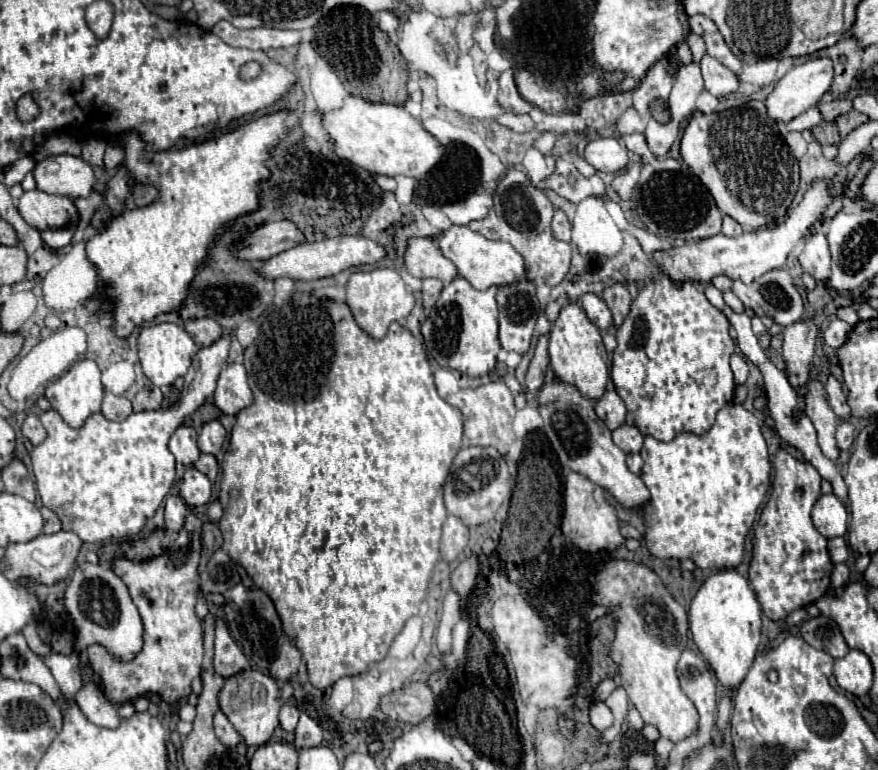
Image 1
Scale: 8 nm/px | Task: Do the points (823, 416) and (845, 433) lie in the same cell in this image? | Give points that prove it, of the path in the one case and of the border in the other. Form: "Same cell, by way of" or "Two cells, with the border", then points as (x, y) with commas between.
Two cells, with the border (839, 451), (839, 448), (836, 444), (835, 433), (838, 424), (841, 421)

